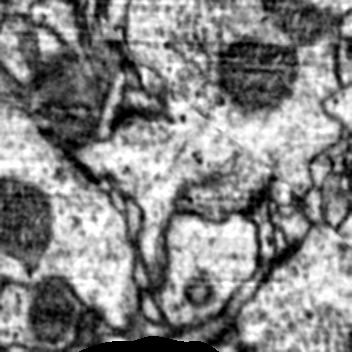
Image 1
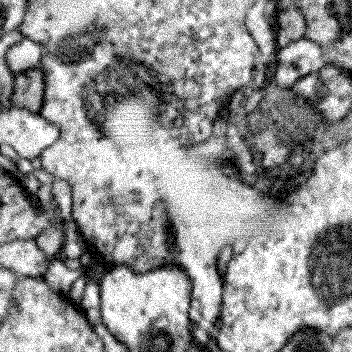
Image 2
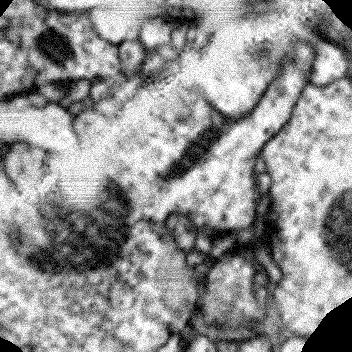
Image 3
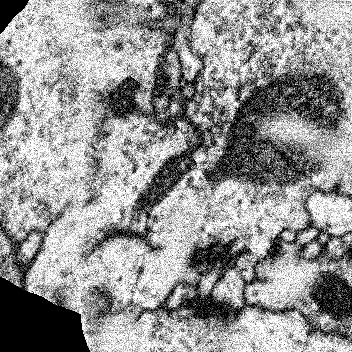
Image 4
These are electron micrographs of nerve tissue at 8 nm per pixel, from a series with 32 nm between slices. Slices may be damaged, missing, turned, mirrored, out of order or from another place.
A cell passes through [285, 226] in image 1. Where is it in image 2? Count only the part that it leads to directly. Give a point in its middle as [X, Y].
[60, 279]

